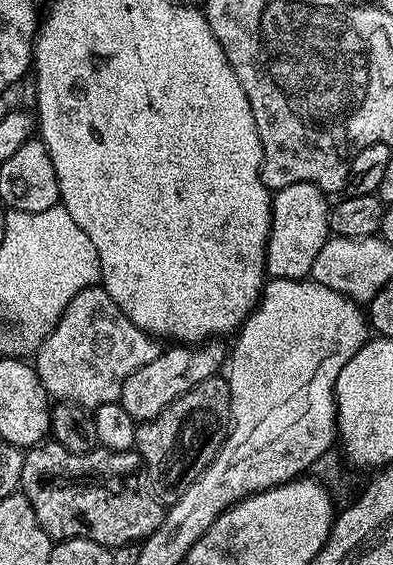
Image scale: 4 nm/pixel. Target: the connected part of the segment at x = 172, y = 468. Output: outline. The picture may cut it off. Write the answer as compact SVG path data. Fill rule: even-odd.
M214 377L195 385L195 389L171 401L163 413L138 426L141 428L137 431L135 450L145 463L153 494L163 505L173 503L187 493L191 481L203 474L225 444L231 426L230 401L228 378Z

